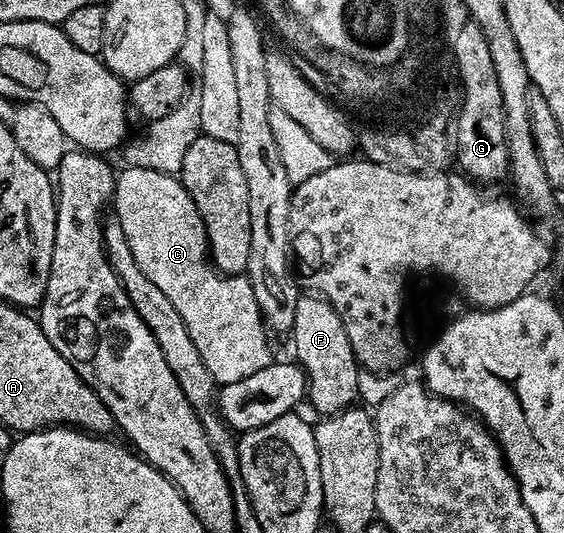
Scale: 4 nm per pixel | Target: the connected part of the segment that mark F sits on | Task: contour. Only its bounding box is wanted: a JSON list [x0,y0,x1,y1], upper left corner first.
[292,292,359,416]

